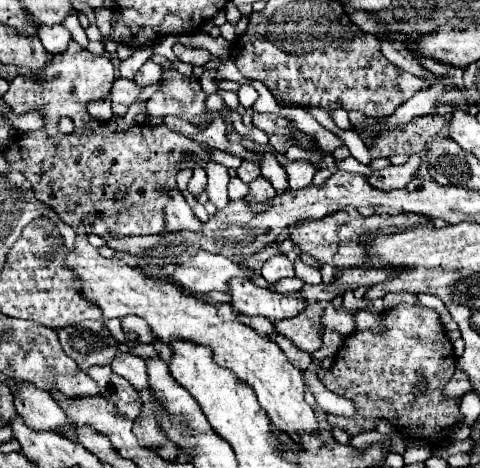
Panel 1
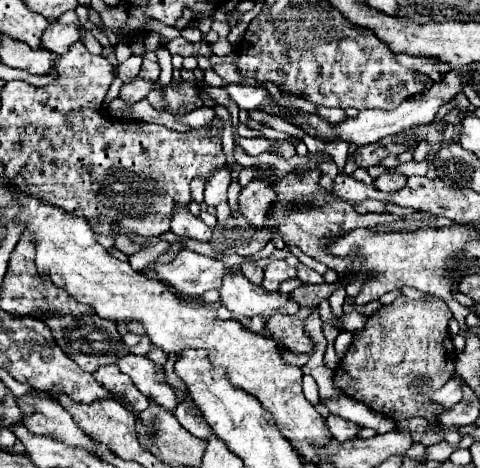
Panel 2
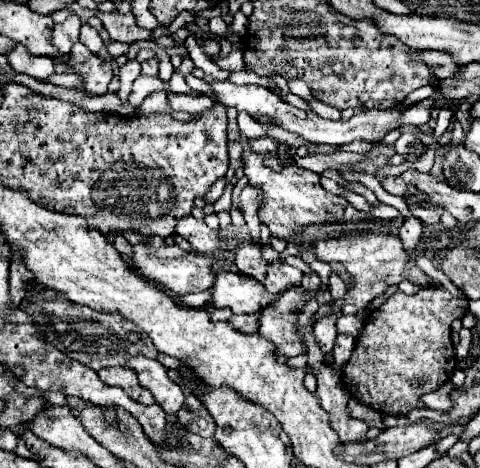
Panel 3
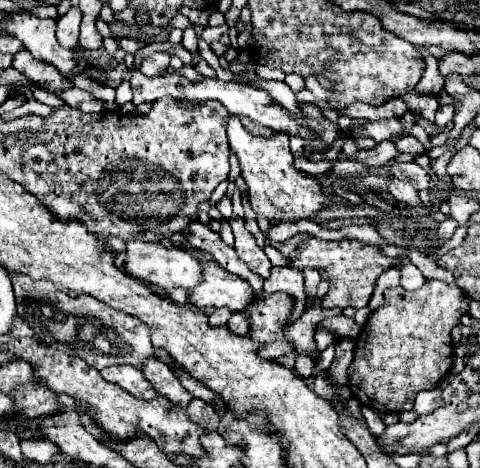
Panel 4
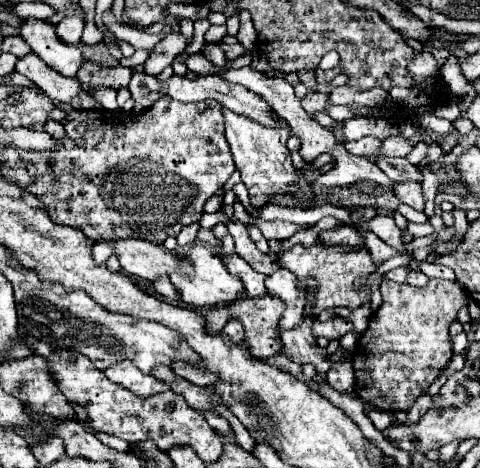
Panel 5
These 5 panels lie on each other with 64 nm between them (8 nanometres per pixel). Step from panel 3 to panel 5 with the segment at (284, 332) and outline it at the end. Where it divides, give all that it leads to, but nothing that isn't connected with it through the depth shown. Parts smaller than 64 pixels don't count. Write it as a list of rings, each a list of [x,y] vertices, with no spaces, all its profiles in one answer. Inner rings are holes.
[[[276,296],[242,298],[228,306],[230,316],[238,318],[246,328],[246,344],[256,358],[270,358],[282,352],[278,320],[284,304]]]

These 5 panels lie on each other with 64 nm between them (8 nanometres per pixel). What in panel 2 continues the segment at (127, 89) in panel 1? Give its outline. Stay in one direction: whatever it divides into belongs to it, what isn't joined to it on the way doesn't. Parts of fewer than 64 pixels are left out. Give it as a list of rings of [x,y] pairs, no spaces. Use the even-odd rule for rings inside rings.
[[[136,78],[136,80],[130,80],[130,82],[122,84],[118,98],[124,100],[128,106],[132,106],[132,104],[136,104],[138,100],[146,98],[150,90],[152,90],[152,82],[142,80],[142,78]]]

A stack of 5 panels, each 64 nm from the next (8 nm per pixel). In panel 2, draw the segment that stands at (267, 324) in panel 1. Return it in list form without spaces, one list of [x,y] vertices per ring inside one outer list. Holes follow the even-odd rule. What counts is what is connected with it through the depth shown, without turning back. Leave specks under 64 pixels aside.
[[[254,316],[254,318],[242,318],[240,322],[244,324],[244,328],[252,330],[252,332],[258,332],[258,334],[264,334],[264,320],[262,316]]]

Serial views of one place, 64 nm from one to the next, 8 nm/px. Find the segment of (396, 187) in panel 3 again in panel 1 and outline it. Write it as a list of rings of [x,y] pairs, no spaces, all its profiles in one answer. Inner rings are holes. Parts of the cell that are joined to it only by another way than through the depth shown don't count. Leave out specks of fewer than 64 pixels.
[[[413,154],[409,157],[408,162],[402,164],[402,166],[388,166],[384,170],[376,170],[370,174],[368,182],[376,188],[376,190],[396,190],[396,188],[404,188],[412,178],[414,178],[414,172],[419,167],[421,162],[418,154]]]

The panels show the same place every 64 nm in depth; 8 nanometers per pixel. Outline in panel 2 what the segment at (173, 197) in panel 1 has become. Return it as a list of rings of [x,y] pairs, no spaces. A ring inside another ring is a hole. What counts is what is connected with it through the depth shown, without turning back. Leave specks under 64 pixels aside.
[[[176,208],[176,212],[172,212],[170,230],[178,236],[188,236],[198,242],[208,242],[212,236],[212,230],[188,208]]]

